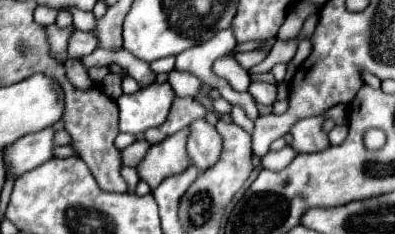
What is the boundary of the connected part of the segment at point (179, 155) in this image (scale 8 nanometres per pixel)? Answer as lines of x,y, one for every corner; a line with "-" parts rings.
188,128
168,136
160,144
150,146
148,154
138,166
138,174
140,174
140,180
148,182
152,190
164,178
174,176
192,164
186,154
186,136
188,136

